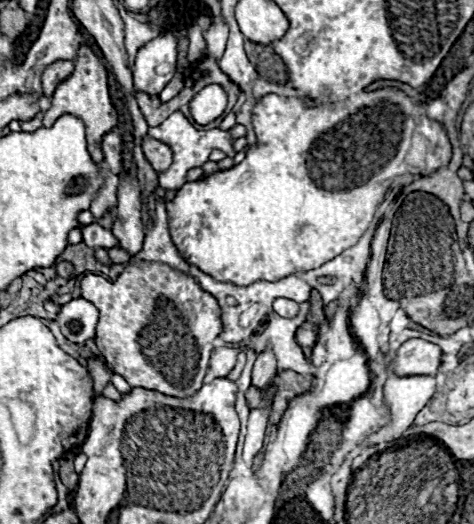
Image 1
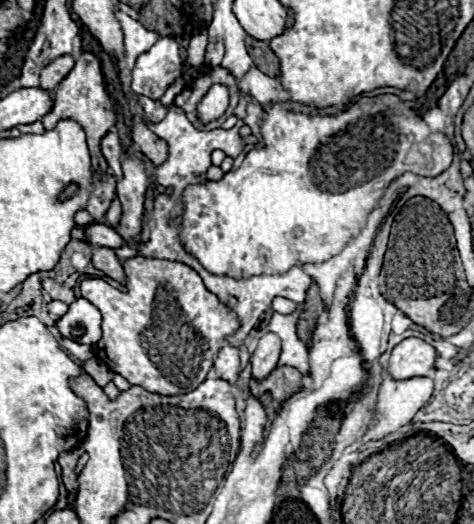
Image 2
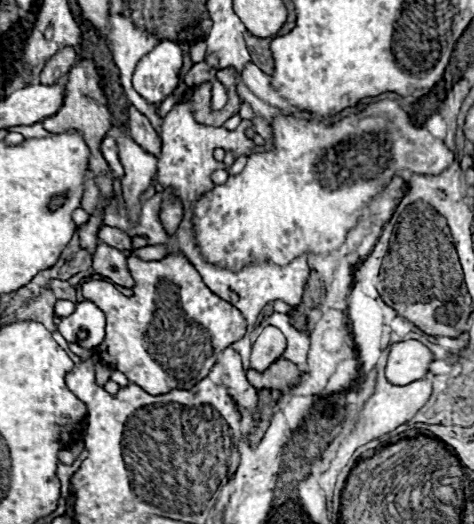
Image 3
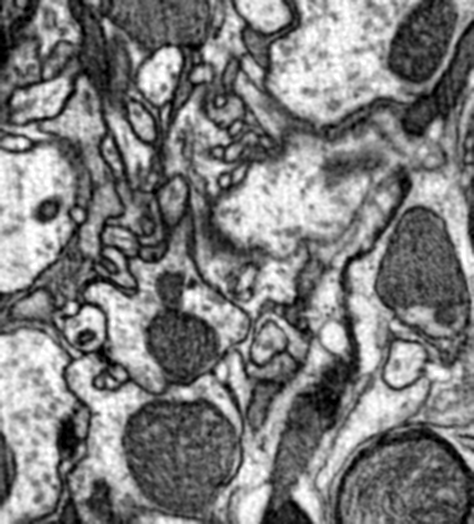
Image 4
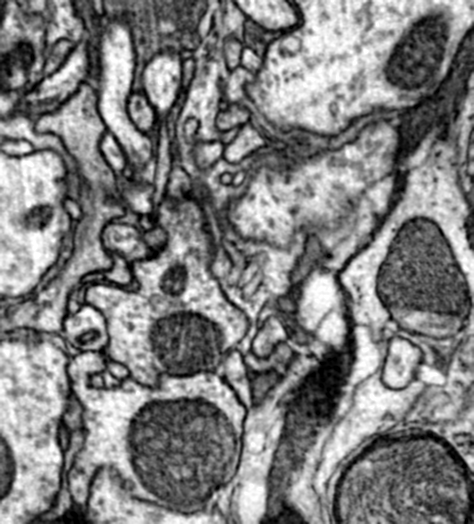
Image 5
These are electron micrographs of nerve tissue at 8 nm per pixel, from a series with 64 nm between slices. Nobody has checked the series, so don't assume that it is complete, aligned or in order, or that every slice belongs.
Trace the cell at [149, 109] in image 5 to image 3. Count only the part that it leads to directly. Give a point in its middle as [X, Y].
[140, 128]

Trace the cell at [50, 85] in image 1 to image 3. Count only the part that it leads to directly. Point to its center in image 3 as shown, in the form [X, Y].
[55, 70]

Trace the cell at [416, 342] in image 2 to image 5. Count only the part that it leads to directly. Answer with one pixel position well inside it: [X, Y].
[399, 371]

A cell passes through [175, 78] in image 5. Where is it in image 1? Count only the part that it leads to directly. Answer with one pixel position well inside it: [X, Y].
[155, 65]

